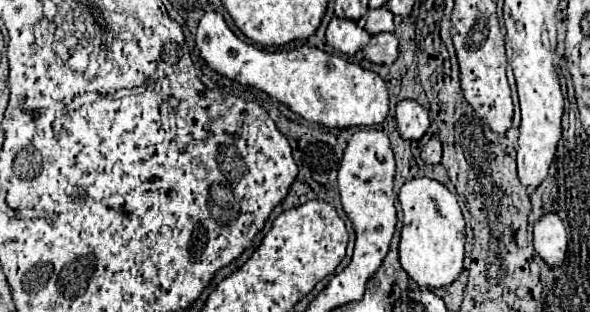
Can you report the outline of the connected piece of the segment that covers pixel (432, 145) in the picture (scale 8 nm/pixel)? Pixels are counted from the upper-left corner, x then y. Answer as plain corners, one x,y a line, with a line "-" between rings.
434,133
432,137
424,139
424,143
420,145
420,151
422,151
422,159
424,159
426,163
430,163
430,165
440,163
440,159
442,159
442,145
440,145
438,135

